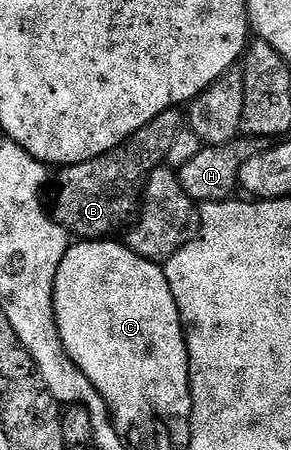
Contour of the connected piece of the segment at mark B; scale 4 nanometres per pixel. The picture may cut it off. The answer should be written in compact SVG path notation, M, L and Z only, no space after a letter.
M168 109L163 111L163 115L151 119L151 123L135 131L135 135L119 143L119 147L95 159L58 168L53 209L51 205L53 220L60 223L74 238L86 241L109 239L117 235L117 232L120 234L138 212L151 171L166 164L171 151L171 139L179 135L182 127L182 110Z

